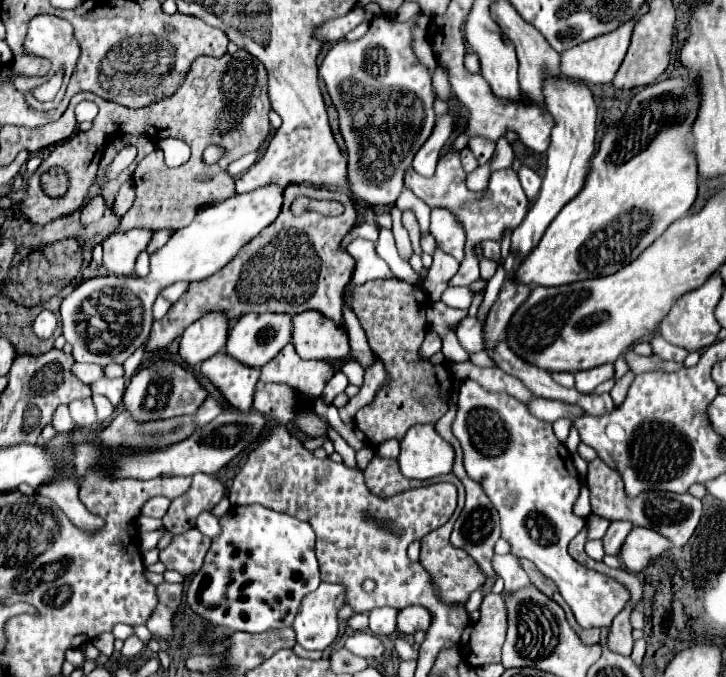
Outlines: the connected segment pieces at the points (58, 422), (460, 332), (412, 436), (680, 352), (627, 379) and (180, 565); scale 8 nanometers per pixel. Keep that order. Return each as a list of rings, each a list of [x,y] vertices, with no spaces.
[[[60,405],[60,409],[56,409],[54,419],[52,419],[52,427],[56,431],[68,431],[68,429],[74,427],[74,423],[72,423],[72,419],[68,415],[68,407],[66,405]]]
[[[464,317],[458,325],[456,325],[456,335],[460,337],[462,347],[468,353],[478,353],[482,351],[482,321],[478,321],[476,317]]]
[[[414,425],[400,441],[398,465],[408,479],[432,479],[450,473],[454,449],[436,431],[434,425]]]
[[[654,335],[654,337],[650,339],[650,345],[652,345],[652,349],[654,349],[654,355],[658,355],[658,357],[662,357],[662,359],[668,359],[668,361],[680,361],[680,363],[682,363],[682,361],[686,359],[686,355],[688,355],[686,349],[676,347],[676,345],[664,341],[660,335]]]
[[[626,373],[622,379],[618,379],[618,381],[616,381],[614,389],[610,391],[610,395],[612,395],[612,399],[614,399],[614,403],[616,403],[616,405],[620,405],[620,403],[626,399],[626,393],[628,393],[628,389],[630,389],[632,379],[634,379],[634,375],[632,375],[632,373]]]
[[[190,529],[182,535],[176,535],[174,541],[160,551],[160,561],[166,565],[166,569],[174,569],[182,575],[192,575],[202,567],[210,543],[210,537],[198,529]]]

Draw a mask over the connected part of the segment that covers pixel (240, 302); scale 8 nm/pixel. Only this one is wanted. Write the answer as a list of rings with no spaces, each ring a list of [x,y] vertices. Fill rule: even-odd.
[[[288,185],[278,219],[268,225],[260,237],[254,237],[248,245],[244,245],[244,249],[240,249],[240,253],[224,269],[220,269],[220,273],[190,283],[186,293],[170,307],[170,311],[160,321],[154,321],[146,351],[164,349],[176,337],[180,337],[190,323],[208,311],[224,311],[228,319],[238,319],[246,313],[276,311],[296,315],[306,309],[316,309],[344,329],[342,291],[352,277],[354,261],[340,249],[340,241],[356,223],[356,217],[356,205],[346,191]],[[300,195],[314,199],[338,199],[344,205],[344,213],[338,217],[324,217],[310,211],[296,217],[292,215],[290,205]]]

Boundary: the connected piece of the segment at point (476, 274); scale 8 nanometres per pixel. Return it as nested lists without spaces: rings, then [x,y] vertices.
[[[450,149],[440,157],[433,177],[426,179],[418,175],[414,169],[408,169],[404,175],[404,185],[420,197],[430,207],[446,207],[450,209],[458,221],[466,229],[466,257],[458,269],[458,273],[450,279],[450,285],[470,285],[472,281],[480,279],[480,267],[472,253],[472,247],[480,241],[502,241],[506,231],[514,231],[528,213],[528,197],[518,181],[518,175],[512,169],[492,172],[488,187],[483,192],[472,192],[466,187],[466,173],[462,169],[460,151]]]

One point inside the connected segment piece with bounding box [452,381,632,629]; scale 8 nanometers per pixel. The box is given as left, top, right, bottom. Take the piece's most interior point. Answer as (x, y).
(533, 483)

